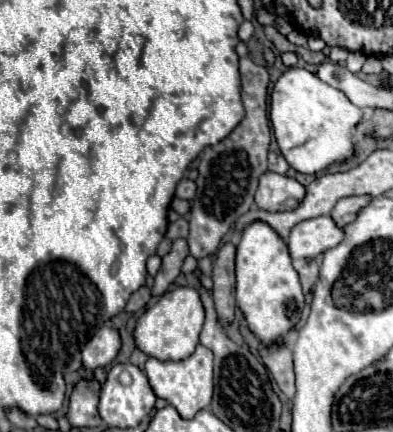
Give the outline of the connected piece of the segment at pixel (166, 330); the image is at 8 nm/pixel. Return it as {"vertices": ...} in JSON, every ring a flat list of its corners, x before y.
{"vertices":[[176,287,166,291,146,313,138,319,134,329,134,341,140,351,156,359,186,359,194,353,198,337,206,319,206,309,202,309,202,297,194,287]]}

